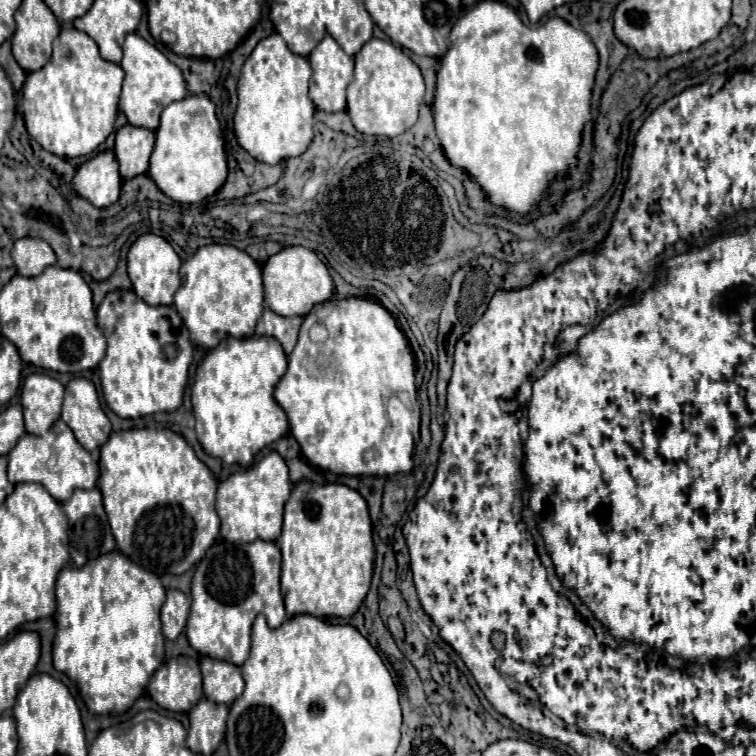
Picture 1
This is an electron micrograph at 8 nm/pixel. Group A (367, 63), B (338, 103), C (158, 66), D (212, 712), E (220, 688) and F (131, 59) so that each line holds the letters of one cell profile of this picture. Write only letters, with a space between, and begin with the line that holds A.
A
B
C F
D
E

